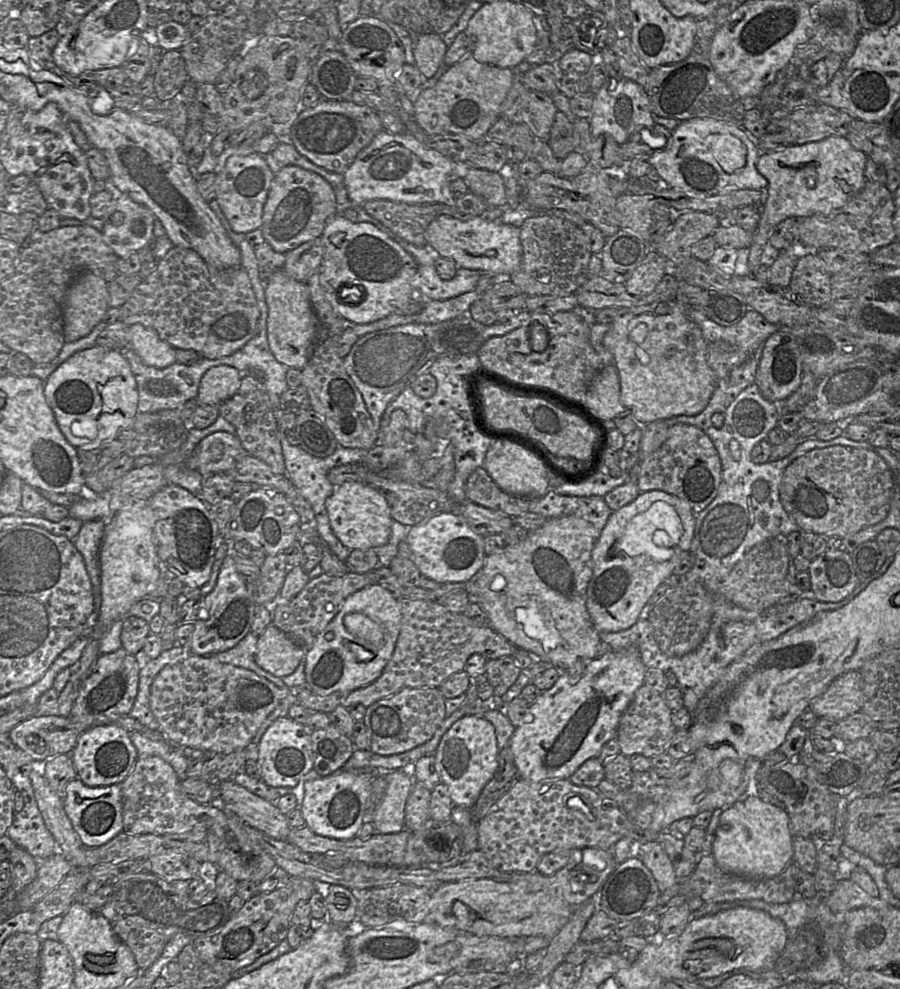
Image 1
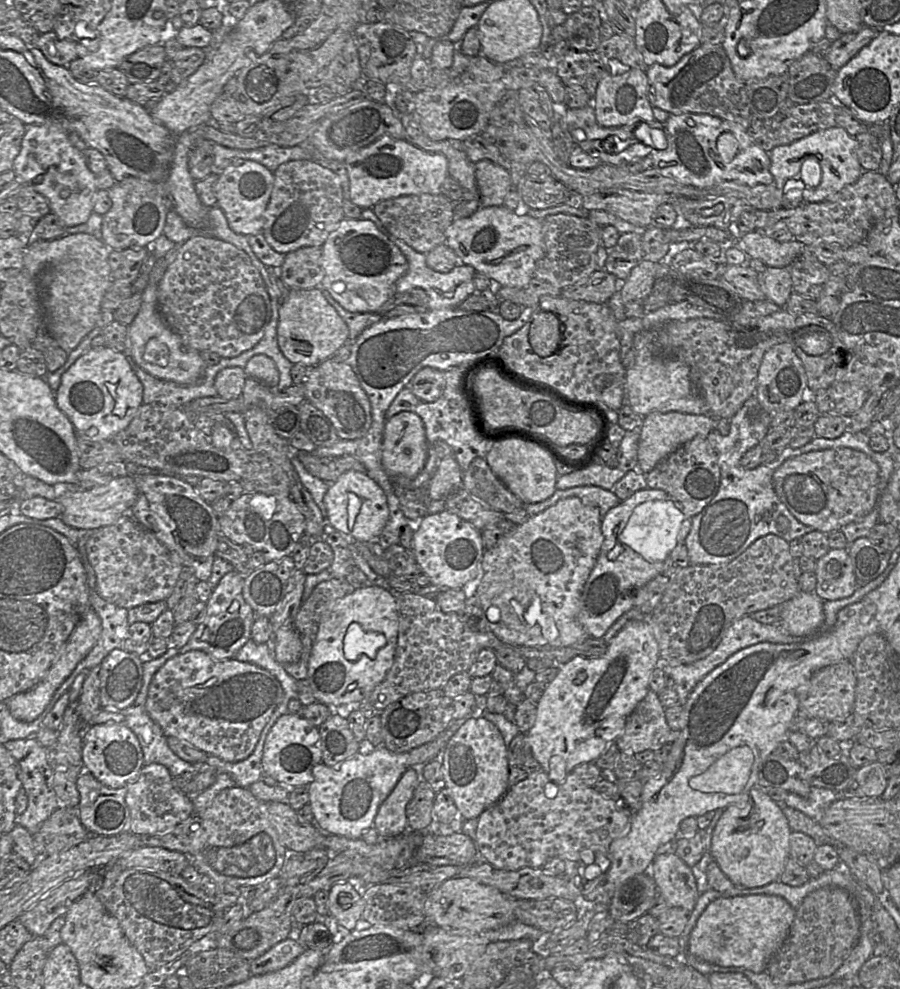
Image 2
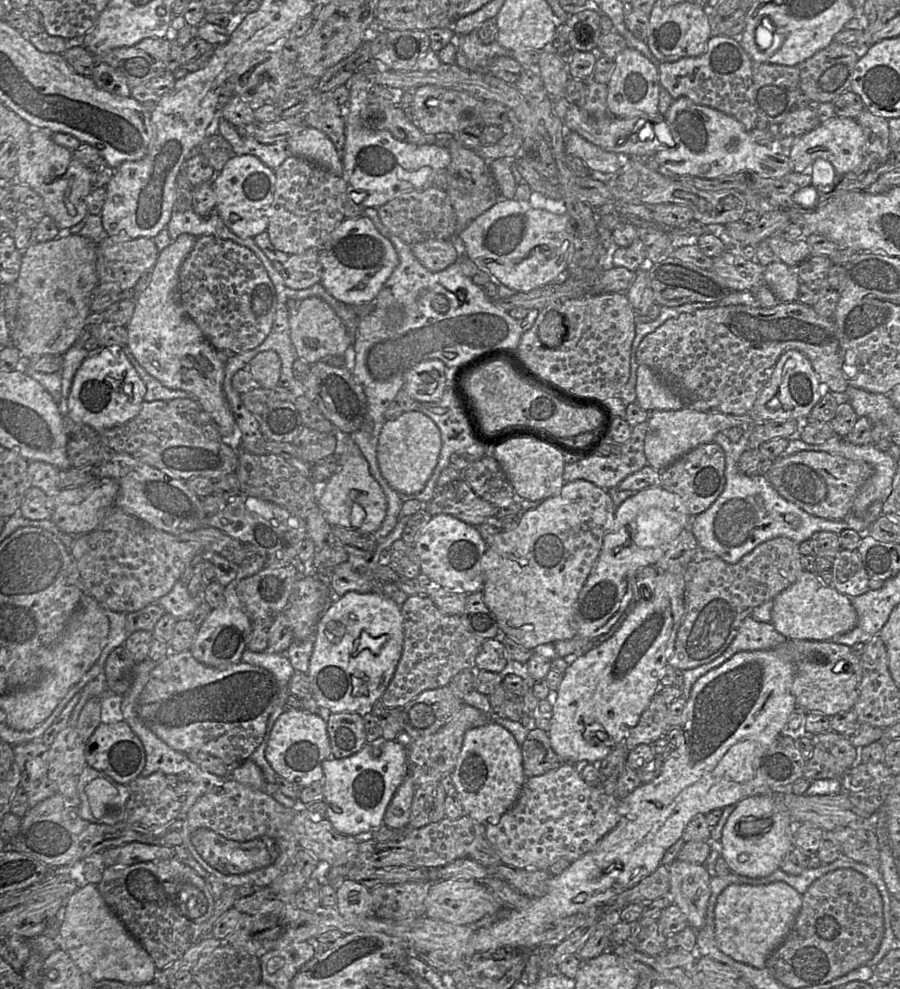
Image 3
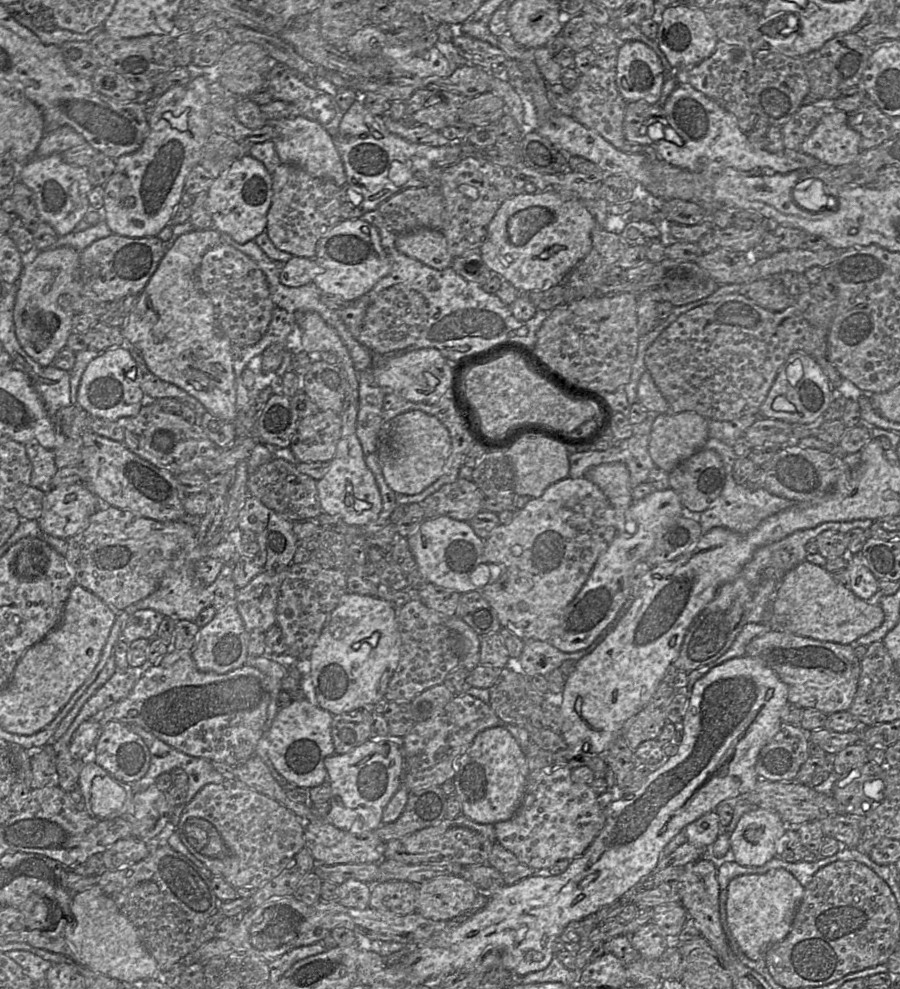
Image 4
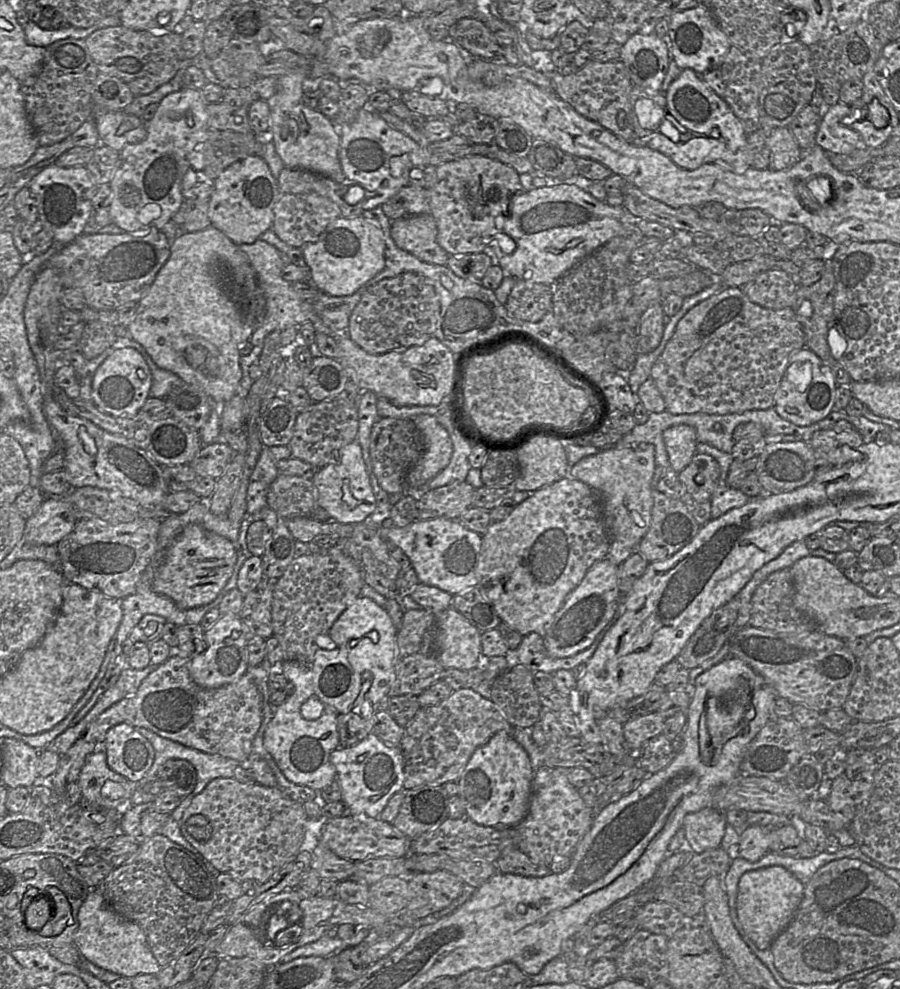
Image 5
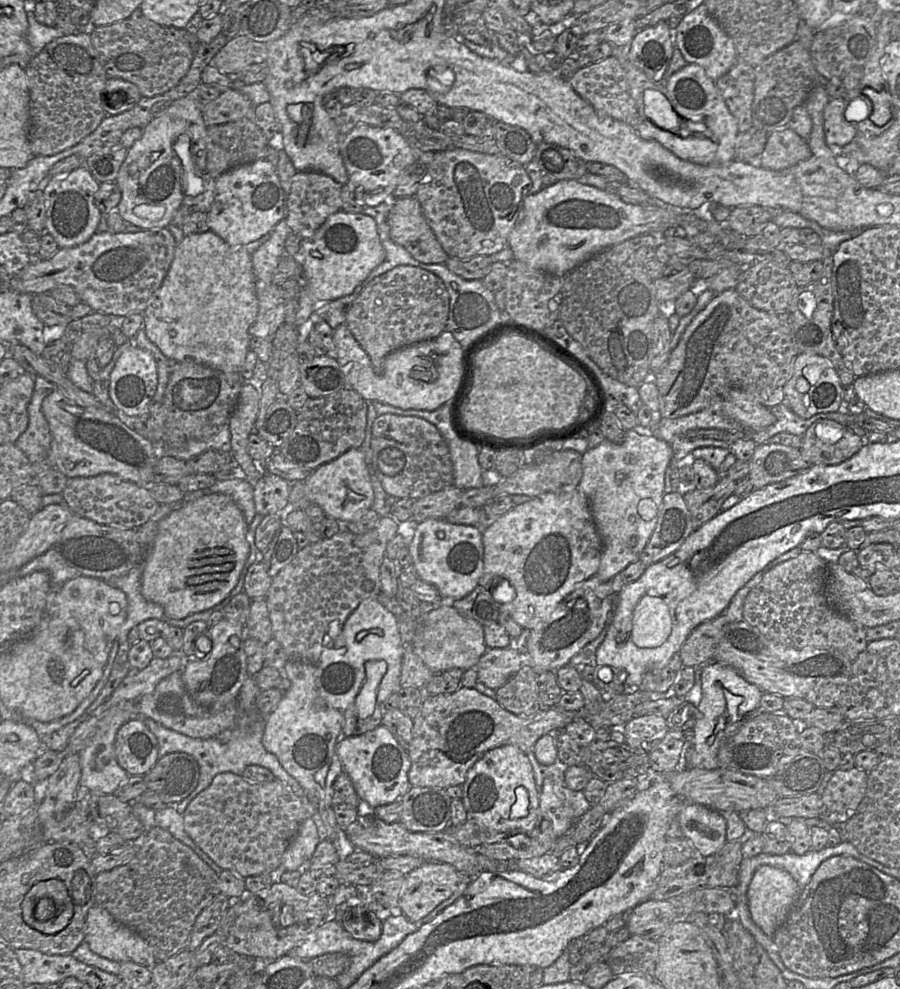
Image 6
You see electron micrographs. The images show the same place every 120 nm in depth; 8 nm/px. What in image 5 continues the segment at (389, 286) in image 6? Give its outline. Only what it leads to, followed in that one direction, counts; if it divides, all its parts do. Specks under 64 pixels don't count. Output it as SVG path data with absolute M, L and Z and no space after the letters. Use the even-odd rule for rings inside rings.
M405 272L385 278L365 291L352 311L347 335L372 355L422 345L434 337L440 309L439 295L431 281L420 274Z

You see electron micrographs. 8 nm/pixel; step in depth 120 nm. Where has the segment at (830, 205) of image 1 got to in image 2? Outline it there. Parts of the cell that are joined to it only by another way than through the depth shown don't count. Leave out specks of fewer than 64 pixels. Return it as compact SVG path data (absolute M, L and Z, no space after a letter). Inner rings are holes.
M840 126L823 129L811 133L791 144L778 145L769 153L769 171L773 175L774 185L778 190L784 192L785 184L788 188L795 188L793 184L801 179L801 166L807 158L816 158L820 162L822 175L821 182L816 187L804 187L801 192L798 188L792 191L792 196L788 197L782 193L782 207L797 207L801 203L813 203L827 200L827 198L841 191L846 185L854 183L864 172L858 160L858 142Z

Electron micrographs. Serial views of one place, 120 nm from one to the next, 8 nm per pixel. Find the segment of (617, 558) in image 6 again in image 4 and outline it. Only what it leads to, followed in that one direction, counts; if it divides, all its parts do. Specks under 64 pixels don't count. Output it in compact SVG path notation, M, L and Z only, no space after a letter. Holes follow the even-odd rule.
M603 463L590 468L584 476L595 483L609 499L615 514L617 534L629 538L635 534L637 524L626 519L626 512L633 503L630 472L625 463Z

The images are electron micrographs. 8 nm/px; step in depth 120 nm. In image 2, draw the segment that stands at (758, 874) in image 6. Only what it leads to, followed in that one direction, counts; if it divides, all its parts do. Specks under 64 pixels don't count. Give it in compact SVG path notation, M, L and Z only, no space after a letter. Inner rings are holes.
M776 895L718 898L698 918L686 952L721 967L742 967L761 973L787 937L795 915L796 910Z

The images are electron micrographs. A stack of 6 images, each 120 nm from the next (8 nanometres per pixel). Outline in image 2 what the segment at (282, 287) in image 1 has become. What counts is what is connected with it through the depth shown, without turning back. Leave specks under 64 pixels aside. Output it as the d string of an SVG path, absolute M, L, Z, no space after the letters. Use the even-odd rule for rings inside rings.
M320 288L290 289L278 311L277 341L281 352L291 363L308 368L331 358L349 338L347 324L324 298Z

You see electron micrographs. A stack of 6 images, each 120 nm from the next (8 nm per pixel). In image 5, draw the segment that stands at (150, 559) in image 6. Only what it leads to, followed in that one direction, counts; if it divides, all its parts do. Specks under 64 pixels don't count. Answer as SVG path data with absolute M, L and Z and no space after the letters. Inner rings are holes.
M189 524L168 548L154 574L152 590L169 597L181 609L207 605L218 596L228 582L236 559L237 552L230 540L200 525Z

